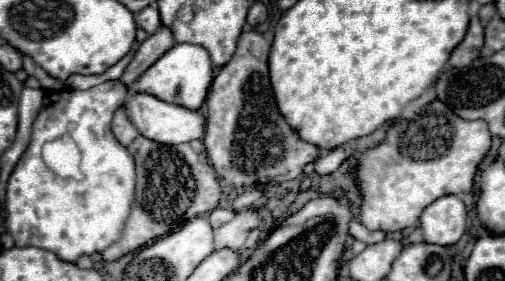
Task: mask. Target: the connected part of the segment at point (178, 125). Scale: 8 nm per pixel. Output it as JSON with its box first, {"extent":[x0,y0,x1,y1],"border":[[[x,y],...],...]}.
{"extent":[125,93,205,145],"border":[[[135,93],[129,97],[125,103],[127,113],[139,133],[147,139],[153,139],[163,145],[179,145],[179,143],[189,143],[193,139],[201,139],[205,135],[205,117],[201,111],[191,111],[187,107],[179,107],[167,101],[161,101],[149,93]]]}

